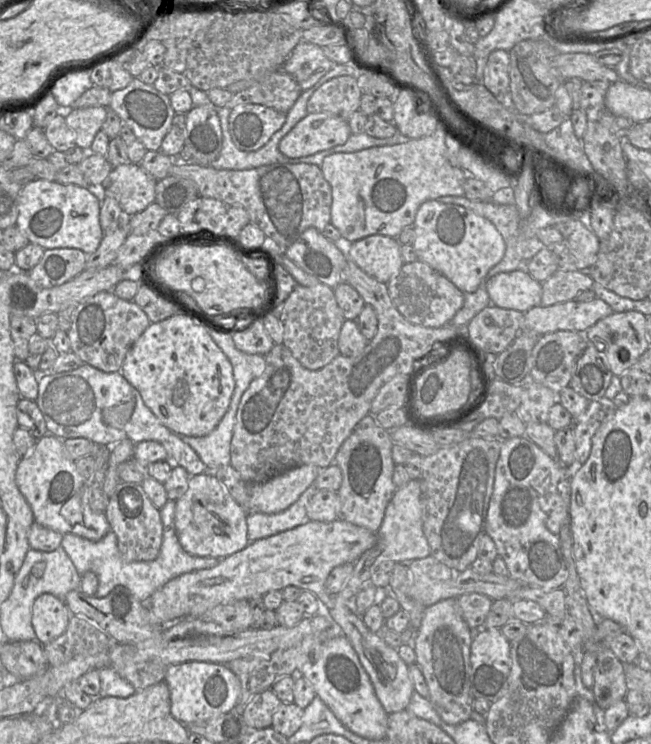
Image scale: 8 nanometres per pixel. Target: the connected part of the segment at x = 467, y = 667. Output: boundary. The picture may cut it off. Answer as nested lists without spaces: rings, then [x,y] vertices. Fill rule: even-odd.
[[[457,598],[439,601],[424,610],[421,626],[412,642],[416,663],[421,668],[429,689],[432,706],[440,718],[450,725],[470,719],[474,697],[471,694],[471,643],[474,630],[461,615]]]

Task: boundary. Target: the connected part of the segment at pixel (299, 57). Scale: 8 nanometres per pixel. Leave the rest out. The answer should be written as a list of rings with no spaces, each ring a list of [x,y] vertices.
[[[301,40],[281,68],[294,77],[302,91],[306,91],[315,85],[334,65],[325,56],[322,47]]]

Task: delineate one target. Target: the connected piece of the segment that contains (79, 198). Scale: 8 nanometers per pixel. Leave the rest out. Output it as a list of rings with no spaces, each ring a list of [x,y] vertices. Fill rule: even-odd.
[[[36,178],[23,185],[19,192],[16,226],[30,243],[44,249],[75,248],[92,254],[104,236],[100,208],[100,201],[87,188]]]

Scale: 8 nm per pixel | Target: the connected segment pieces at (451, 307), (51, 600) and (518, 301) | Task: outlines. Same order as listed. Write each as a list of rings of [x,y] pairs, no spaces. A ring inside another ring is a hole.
[[[419,260],[406,263],[387,283],[389,295],[396,309],[410,323],[438,328],[450,323],[464,304],[464,293],[449,279]]]
[[[50,593],[39,595],[32,605],[32,626],[36,640],[44,645],[61,636],[71,615],[64,600]]]
[[[521,267],[511,272],[496,274],[486,284],[491,304],[522,313],[541,304],[541,282]]]

